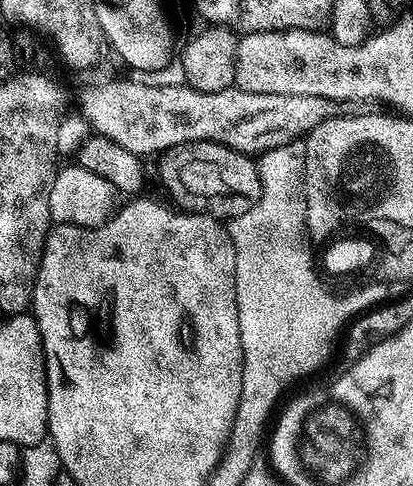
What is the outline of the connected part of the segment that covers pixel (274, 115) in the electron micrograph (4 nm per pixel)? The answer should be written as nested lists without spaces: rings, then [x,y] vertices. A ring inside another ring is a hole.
[[[145,80],[142,81],[106,81],[103,85],[90,85],[78,97],[77,108],[80,110],[86,122],[90,125],[91,130],[97,136],[112,139],[112,143],[120,143],[120,147],[124,147],[124,151],[132,151],[138,158],[148,159],[148,157],[161,155],[168,149],[173,149],[175,145],[190,145],[193,141],[211,141],[217,145],[236,151],[237,153],[245,153],[247,155],[261,155],[267,153],[269,149],[275,149],[281,145],[287,145],[289,141],[297,141],[303,135],[310,133],[317,125],[324,123],[324,119],[339,116],[340,109],[337,104],[323,97],[312,97],[306,95],[260,95],[252,91],[244,91],[237,87],[231,87],[224,91],[212,91],[205,93],[204,91],[196,91],[191,89],[189,85],[183,83],[180,85],[152,85]]]

